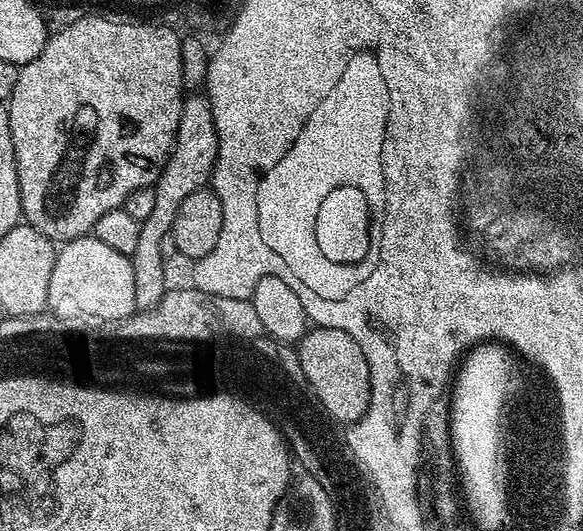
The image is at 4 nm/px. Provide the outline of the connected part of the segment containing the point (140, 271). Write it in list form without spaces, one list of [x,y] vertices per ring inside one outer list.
[[[204,93],[187,94],[180,109],[180,125],[176,129],[174,147],[153,186],[156,189],[153,212],[140,223],[140,241],[136,244],[136,253],[129,255],[132,277],[136,281],[134,306],[137,310],[148,310],[167,294],[166,255],[162,252],[162,242],[167,242],[172,225],[176,221],[176,212],[180,210],[180,204],[186,200],[188,193],[196,193],[211,182],[217,160],[218,134],[210,99]]]

